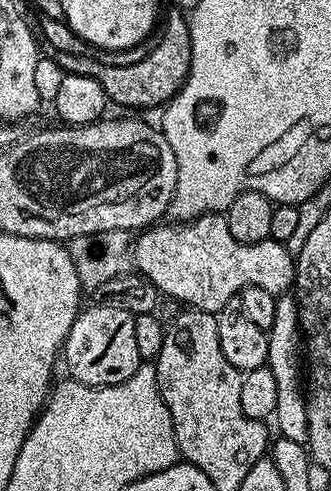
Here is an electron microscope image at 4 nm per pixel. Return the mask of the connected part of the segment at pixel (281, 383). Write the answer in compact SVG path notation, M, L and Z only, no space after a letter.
M283 295L277 300L277 319L273 321L273 327L267 335L269 343L269 355L266 368L273 371L273 379L277 379L277 407L273 424L276 425L278 436L285 439L293 439L293 443L304 443L309 435L309 419L307 418L307 398L305 396L305 369L301 364L301 330L299 327L299 305L294 296Z

